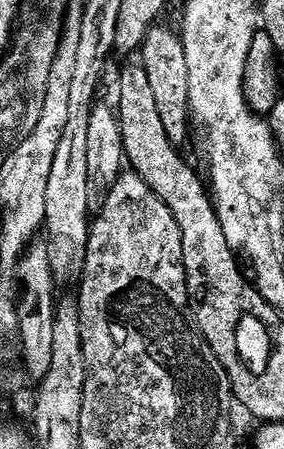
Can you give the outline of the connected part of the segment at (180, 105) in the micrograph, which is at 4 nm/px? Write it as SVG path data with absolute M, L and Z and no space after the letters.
M161 26L150 30L150 36L146 39L139 58L145 62L142 63L143 69L147 73L151 89L155 92L155 101L158 102L159 113L163 116L163 127L167 129L167 135L171 137L173 144L181 149L189 139L189 123L191 124L191 72L187 69L184 38Z

